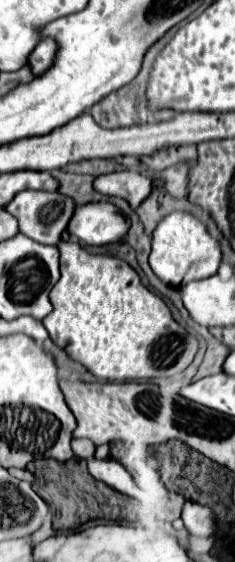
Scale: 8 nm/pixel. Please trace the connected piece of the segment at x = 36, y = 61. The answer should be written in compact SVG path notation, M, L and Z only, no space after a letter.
M43 38L41 44L37 44L37 48L29 56L29 66L31 66L31 72L35 76L45 72L45 68L49 68L49 64L53 64L55 50L57 50L57 44L51 38Z

